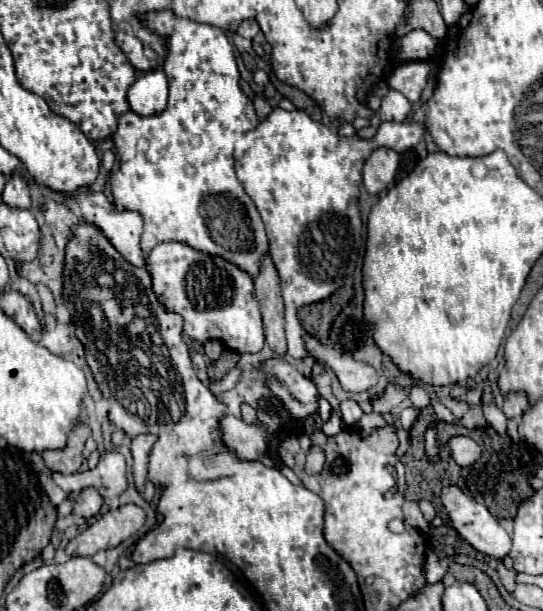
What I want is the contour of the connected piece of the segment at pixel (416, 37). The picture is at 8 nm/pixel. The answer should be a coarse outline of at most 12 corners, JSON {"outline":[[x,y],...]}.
{"outline":[[412,30],[400,38],[400,60],[426,60],[436,38]]}

